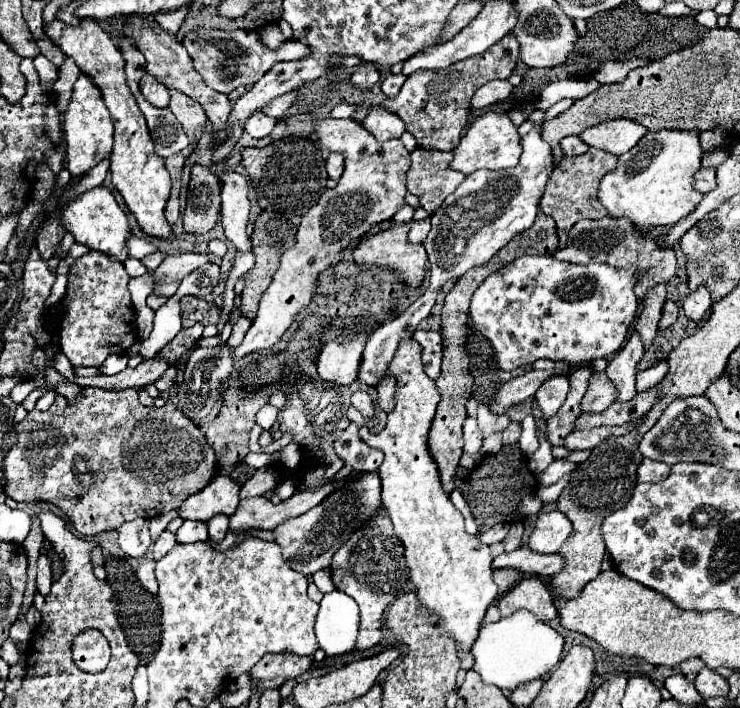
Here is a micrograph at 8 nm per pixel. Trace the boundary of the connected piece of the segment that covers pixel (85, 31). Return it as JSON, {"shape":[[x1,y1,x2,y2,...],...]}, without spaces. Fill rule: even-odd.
{"shape":[[80,19,80,23,68,25,64,21,44,23,44,33,70,57,76,61,82,73,90,75,92,81,102,91,104,103,114,121,114,149,110,155,112,185,124,197,128,211,136,217,140,229,156,239,174,239,174,231,164,217,166,201,170,197,170,175,164,167,164,159,154,153,154,143,148,135,146,119,140,113,134,95,128,89,124,75,122,51,112,43,110,35,92,19]]}

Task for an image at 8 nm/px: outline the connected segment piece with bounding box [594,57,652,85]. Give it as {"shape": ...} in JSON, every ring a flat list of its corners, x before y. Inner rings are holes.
{"shape":[[630,57,630,59,624,59,624,61,606,61,594,73,594,79,602,85,604,83,618,83,628,75,628,71,638,69,638,67,646,67,650,63,652,63,652,59,646,59,646,57]]}

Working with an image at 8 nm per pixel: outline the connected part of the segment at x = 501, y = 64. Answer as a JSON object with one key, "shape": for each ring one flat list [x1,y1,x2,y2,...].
{"shape":[[506,35,502,41,498,41,498,45,486,49,486,53,462,59,444,69,424,69,412,73,402,85,400,93,394,99,382,101,382,105,394,111,406,123,406,131,416,137,420,147,452,151,458,145,460,133,468,121,468,109,474,91,492,79,508,79,516,63,518,41,514,41,512,35]]}

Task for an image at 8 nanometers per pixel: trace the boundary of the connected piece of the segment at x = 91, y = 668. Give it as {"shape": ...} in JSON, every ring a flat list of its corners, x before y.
{"shape":[[84,629,72,641,72,657,80,671,100,673,110,661,110,645,98,629]]}

